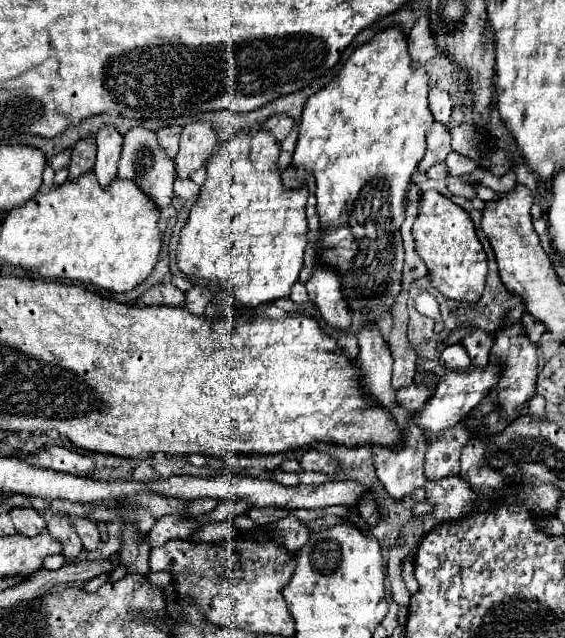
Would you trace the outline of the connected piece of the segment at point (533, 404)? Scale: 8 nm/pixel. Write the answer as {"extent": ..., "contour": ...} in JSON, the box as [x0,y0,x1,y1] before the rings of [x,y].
{"extent":[529,395,545,419],"contour":[[[535,395],[529,401],[529,415],[537,417],[537,419],[545,419],[545,399],[541,395]]]}

